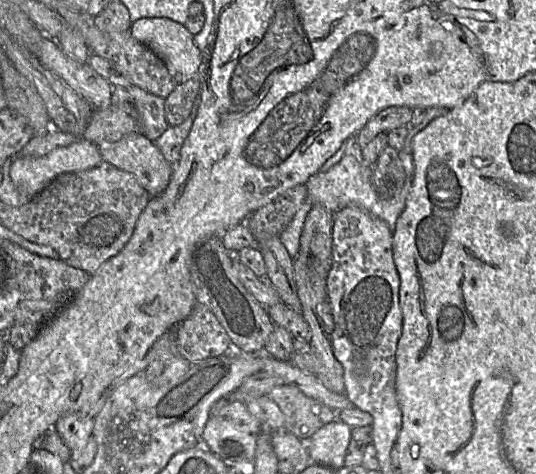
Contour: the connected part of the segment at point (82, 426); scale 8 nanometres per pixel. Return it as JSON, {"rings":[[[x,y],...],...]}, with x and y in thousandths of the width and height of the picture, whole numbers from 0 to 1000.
{"rings":[[[127,871],[101,899],[121,939],[136,954],[149,954],[172,918],[174,880],[162,873]]]}

